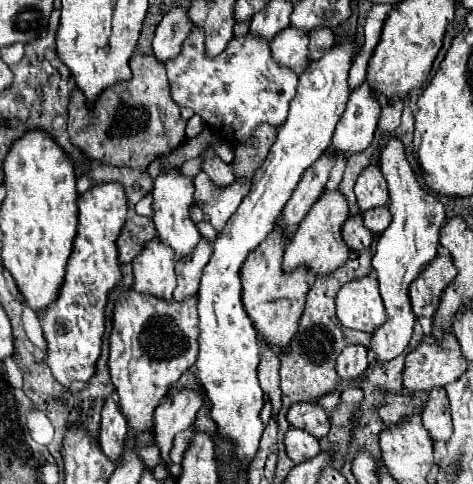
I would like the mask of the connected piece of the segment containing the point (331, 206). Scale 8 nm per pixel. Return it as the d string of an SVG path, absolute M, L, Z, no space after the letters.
M338 191L322 193L320 201L316 201L316 205L302 219L296 235L292 237L290 245L284 251L284 263L282 263L284 273L292 273L292 271L304 267L310 273L314 273L316 277L320 277L320 275L336 271L336 267L344 265L344 261L348 261L348 255L350 255L350 251L342 239L342 225L348 219L348 215L350 215L348 203Z

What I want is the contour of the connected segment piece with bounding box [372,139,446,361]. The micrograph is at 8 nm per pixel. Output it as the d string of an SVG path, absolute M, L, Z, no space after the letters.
M390 139L388 147L384 147L380 155L380 169L388 181L388 193L390 193L388 211L392 215L392 223L380 235L376 253L372 257L372 267L378 273L380 293L382 293L388 319L380 329L374 331L372 351L376 353L378 361L390 361L398 357L412 339L416 317L410 307L408 289L410 283L416 277L420 277L420 271L424 271L438 255L440 229L446 223L446 209L430 191L424 191L420 187L406 161L404 145L398 139Z

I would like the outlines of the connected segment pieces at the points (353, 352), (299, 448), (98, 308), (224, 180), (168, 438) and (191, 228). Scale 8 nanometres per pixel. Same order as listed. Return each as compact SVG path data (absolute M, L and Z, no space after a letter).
M362 345L346 347L336 359L336 373L342 383L356 383L368 369L368 351Z
M290 429L284 437L284 445L286 445L286 453L288 457L298 465L304 463L306 459L312 459L320 453L320 443L316 437L312 437L310 433L302 431L302 429Z
M118 183L94 185L92 189L88 189L78 199L78 209L80 209L80 213L78 213L78 235L74 239L72 255L68 259L66 279L64 279L60 297L40 315L40 325L42 325L44 337L48 341L48 359L46 359L46 363L50 365L56 381L64 389L70 389L74 381L88 383L92 379L92 373L96 373L96 361L102 353L102 337L104 337L104 331L106 331L108 295L122 281L116 241L120 237L120 229L124 227L124 221L128 219L126 195L124 195L124 189Z
M206 149L204 151L204 165L202 165L204 173L212 179L212 183L216 187L228 187L230 183L234 183L236 179L232 177L232 167L222 163L212 149Z
M172 391L166 395L164 403L160 403L154 411L156 419L156 445L160 449L160 457L164 465L172 465L170 449L176 433L190 429L196 421L196 413L202 407L202 397L196 391Z
M168 171L166 175L160 175L154 181L154 225L158 229L160 241L164 241L168 247L172 247L176 261L192 255L192 249L200 241L200 233L190 219L190 205L194 203L194 181L192 177L180 175L180 171Z

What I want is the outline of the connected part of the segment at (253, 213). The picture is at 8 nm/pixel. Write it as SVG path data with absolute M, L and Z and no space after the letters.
M342 43L332 47L322 59L314 61L302 75L298 83L298 93L290 101L288 121L280 127L274 145L260 169L254 173L252 189L242 199L236 213L228 219L224 229L212 243L212 257L204 267L200 291L198 291L198 329L200 329L200 353L196 361L198 379L204 385L212 401L212 419L218 423L222 437L236 443L236 459L232 467L248 467L250 459L258 449L264 425L260 421L260 409L264 405L258 383L258 363L260 363L260 343L252 321L244 313L242 305L242 285L240 269L244 259L260 247L262 241L274 231L282 209L290 195L294 193L302 173L324 153L332 141L336 121L344 113L348 101L348 69L352 65L352 43Z

